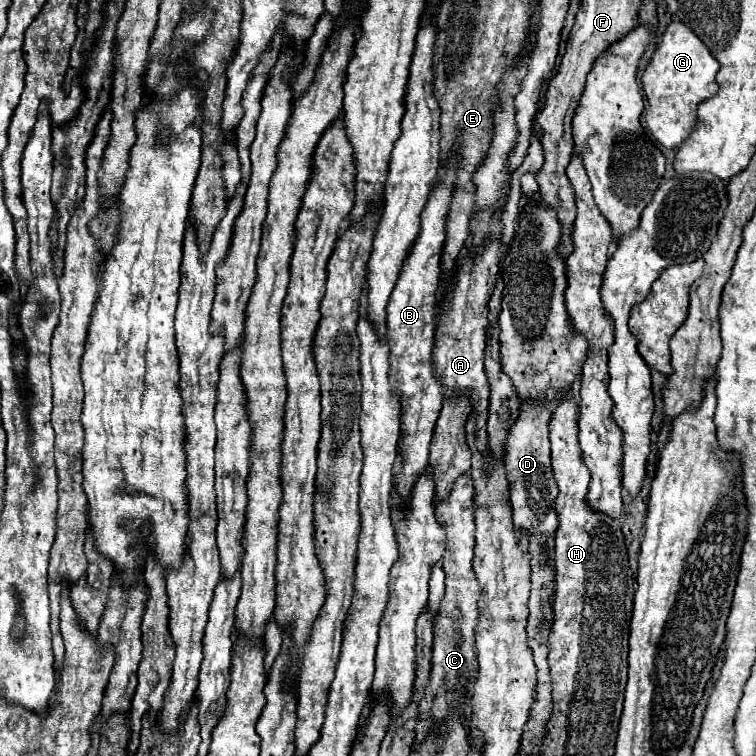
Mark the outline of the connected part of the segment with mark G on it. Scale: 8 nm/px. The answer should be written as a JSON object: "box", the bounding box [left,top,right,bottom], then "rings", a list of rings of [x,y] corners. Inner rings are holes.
{"box":[641,22,721,148],"rings":[[[671,22],[667,26],[667,30],[665,30],[655,54],[651,56],[651,62],[649,62],[643,78],[641,78],[645,96],[649,102],[649,106],[645,110],[645,122],[657,142],[661,142],[665,148],[677,148],[691,134],[695,120],[697,120],[697,104],[703,102],[705,98],[711,98],[717,92],[715,74],[719,72],[719,68],[721,68],[719,62],[711,56],[707,46],[685,24]]]}

